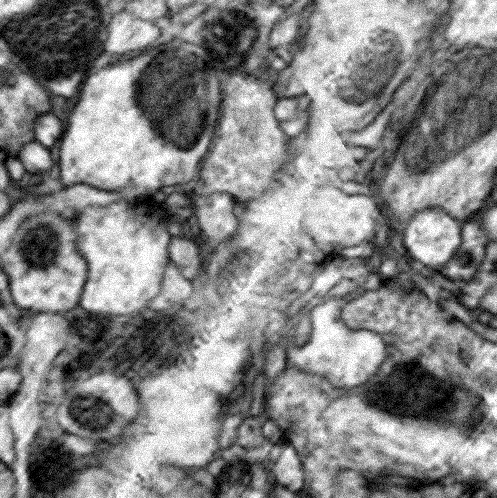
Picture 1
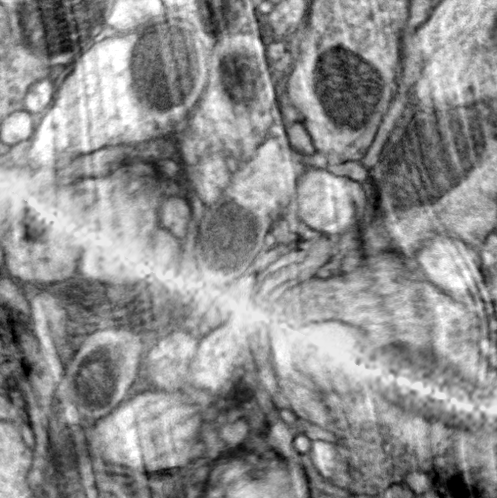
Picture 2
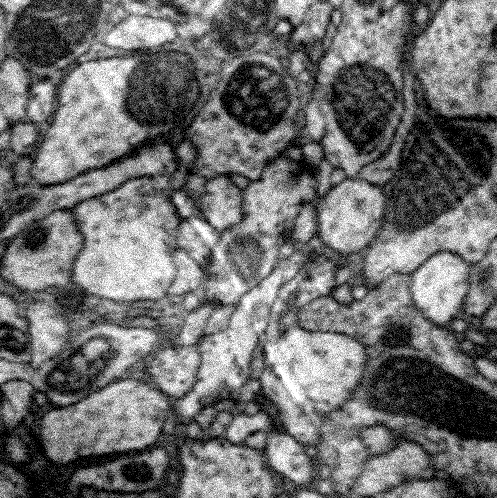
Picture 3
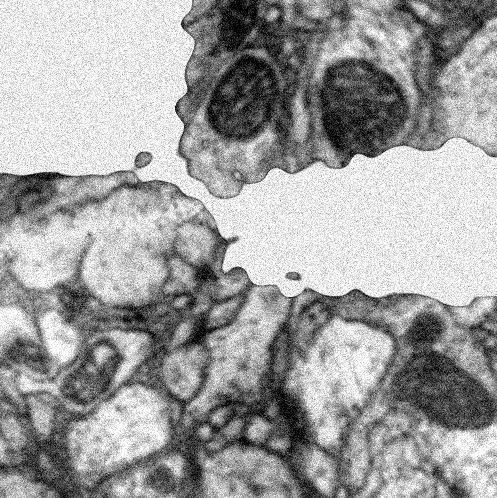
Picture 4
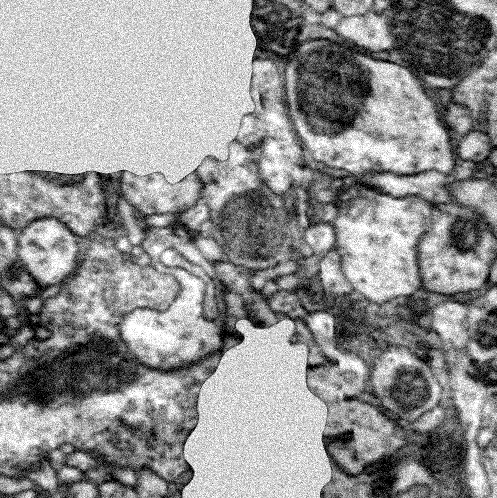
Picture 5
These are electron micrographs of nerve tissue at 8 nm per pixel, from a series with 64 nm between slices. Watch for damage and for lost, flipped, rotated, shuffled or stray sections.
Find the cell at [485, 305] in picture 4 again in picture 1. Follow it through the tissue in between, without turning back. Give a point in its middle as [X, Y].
[432, 234]

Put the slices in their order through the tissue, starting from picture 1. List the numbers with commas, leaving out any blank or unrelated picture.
1, 5, 2, 3, 4

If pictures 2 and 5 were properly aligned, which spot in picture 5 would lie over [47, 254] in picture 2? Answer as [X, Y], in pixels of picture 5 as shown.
[449, 268]

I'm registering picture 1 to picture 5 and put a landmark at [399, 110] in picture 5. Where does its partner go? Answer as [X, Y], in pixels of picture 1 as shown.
[105, 120]

